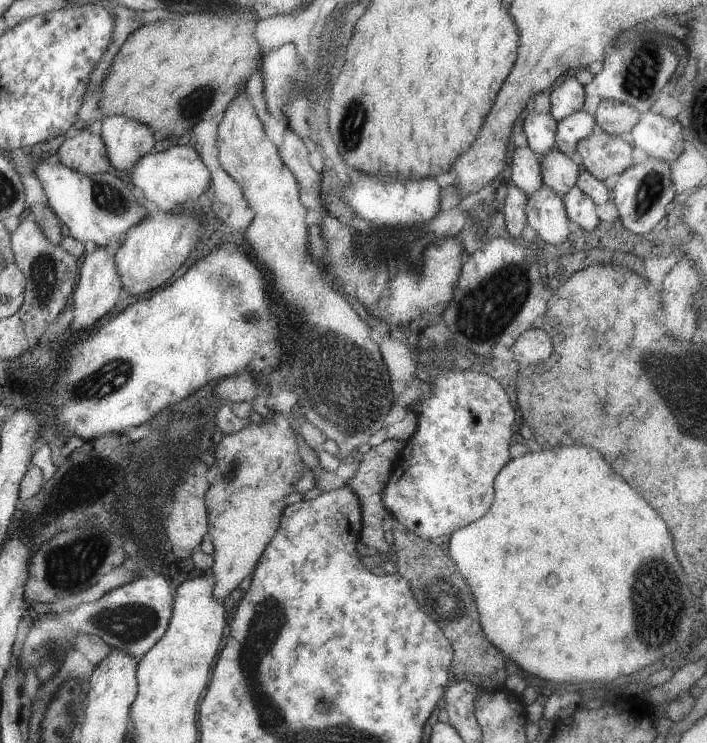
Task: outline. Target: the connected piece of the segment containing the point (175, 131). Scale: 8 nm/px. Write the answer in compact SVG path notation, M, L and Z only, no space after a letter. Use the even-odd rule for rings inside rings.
M238 9L231 15L215 15L209 12L191 12L191 13L177 13L173 20L157 20L151 22L151 24L139 26L123 43L119 48L119 51L115 54L115 57L111 60L111 67L107 68L107 73L104 82L94 98L94 102L97 102L98 114L101 114L102 118L109 117L110 115L124 115L132 117L134 120L140 121L142 124L148 125L153 131L161 130L165 138L180 139L183 134L193 127L197 122L211 119L218 113L223 113L229 104L236 98L235 94L244 88L244 85L249 80L251 74L257 73L257 62L259 58L262 58L262 53L259 49L259 44L254 36L254 29L256 26L256 18L254 12L251 9Z

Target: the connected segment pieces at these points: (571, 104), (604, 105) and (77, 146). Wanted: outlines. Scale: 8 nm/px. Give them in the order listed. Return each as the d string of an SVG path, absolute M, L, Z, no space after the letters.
M574 77L565 78L549 94L551 109L548 114L553 120L559 122L561 118L579 111L583 106L584 97L584 85L579 83Z
M600 100L595 110L594 120L598 128L607 134L620 135L628 133L637 124L640 113L628 106L615 102L615 100Z
M89 124L81 131L67 135L54 159L87 176L112 170L97 125Z

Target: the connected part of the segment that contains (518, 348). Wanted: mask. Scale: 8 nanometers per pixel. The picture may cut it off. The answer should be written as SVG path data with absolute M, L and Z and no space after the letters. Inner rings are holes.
M529 328L521 332L509 348L519 367L542 363L551 353L548 334L541 329Z

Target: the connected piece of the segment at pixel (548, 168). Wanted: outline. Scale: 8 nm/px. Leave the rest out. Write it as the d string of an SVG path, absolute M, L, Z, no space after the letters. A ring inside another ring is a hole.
M551 148L539 158L542 185L563 196L575 185L579 174L578 167L575 157L567 156Z

